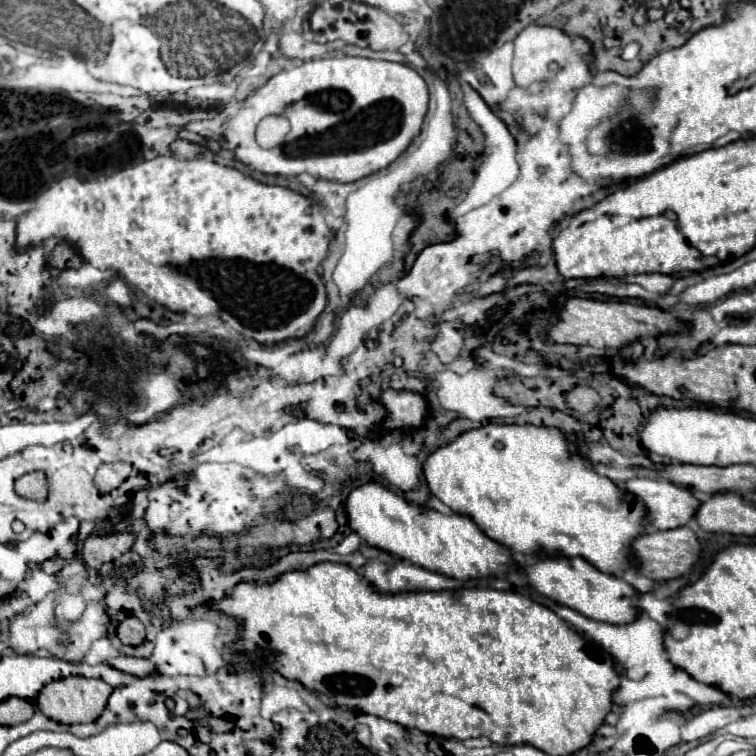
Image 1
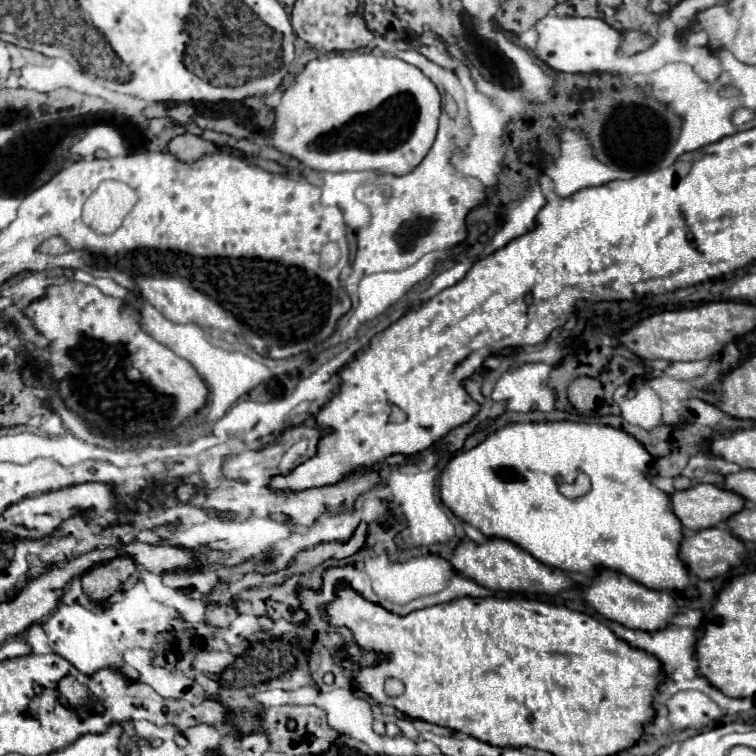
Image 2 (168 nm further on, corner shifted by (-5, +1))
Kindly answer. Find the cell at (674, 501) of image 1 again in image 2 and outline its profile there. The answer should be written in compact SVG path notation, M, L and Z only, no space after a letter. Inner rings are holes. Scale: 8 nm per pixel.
M700 483L684 491L674 491L670 505L682 527L696 531L722 523L724 517L738 513L744 507L744 499L736 497L736 493L724 493L716 485Z

